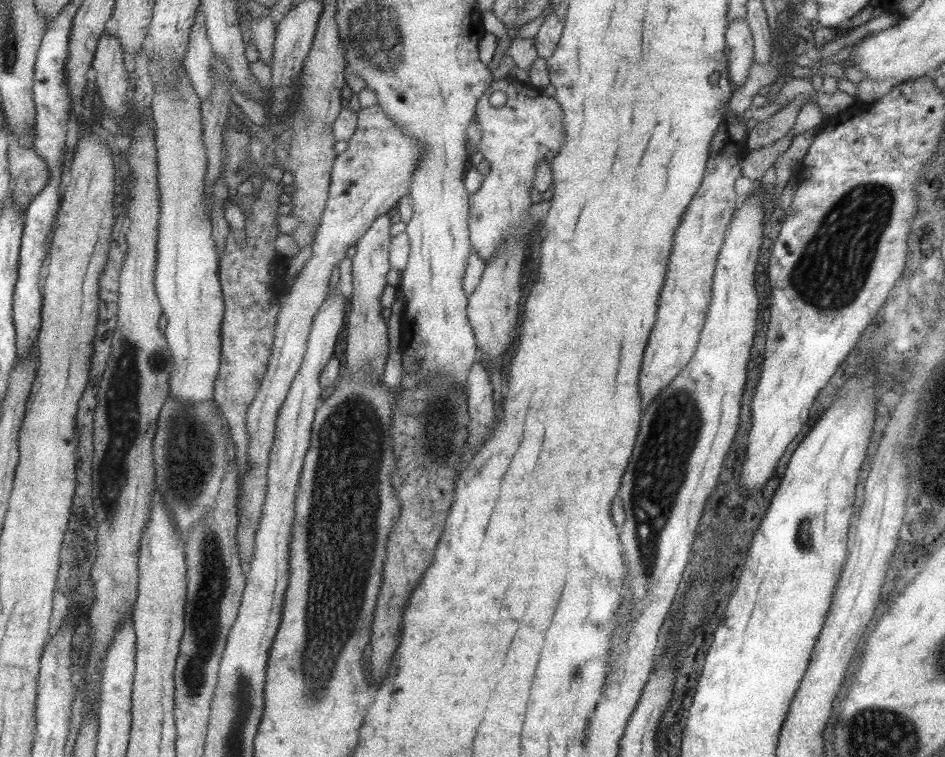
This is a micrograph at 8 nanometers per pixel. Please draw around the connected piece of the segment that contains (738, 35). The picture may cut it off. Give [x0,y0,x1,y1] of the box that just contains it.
[725,19,755,88]

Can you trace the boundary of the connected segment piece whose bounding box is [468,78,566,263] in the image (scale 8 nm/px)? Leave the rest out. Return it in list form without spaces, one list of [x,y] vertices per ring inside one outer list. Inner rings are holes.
[[[504,78],[493,81],[478,100],[475,110],[476,120],[482,126],[482,139],[479,151],[490,162],[490,172],[478,192],[469,194],[469,235],[470,246],[478,251],[484,263],[492,259],[498,245],[512,235],[514,239],[530,240],[536,230],[530,228],[530,194],[534,188],[536,165],[546,159],[552,162],[554,155],[564,143],[564,110],[556,97],[547,96],[542,89],[536,90],[525,83]],[[506,92],[508,98],[504,105],[493,106],[490,94]]]

